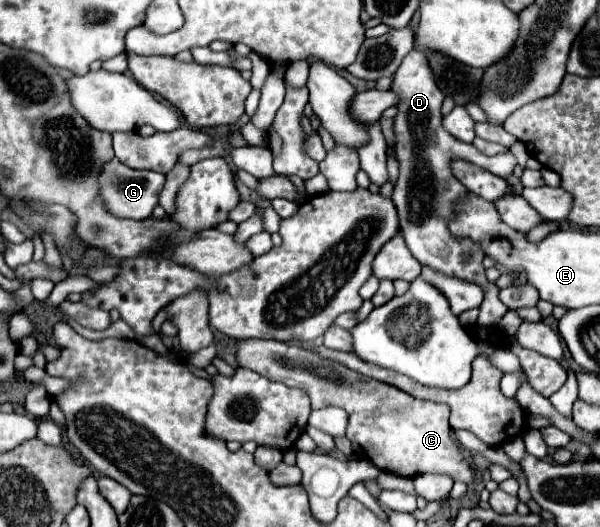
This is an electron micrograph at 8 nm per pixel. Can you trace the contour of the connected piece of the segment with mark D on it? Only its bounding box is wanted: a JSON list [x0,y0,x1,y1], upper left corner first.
[390,51,518,327]

